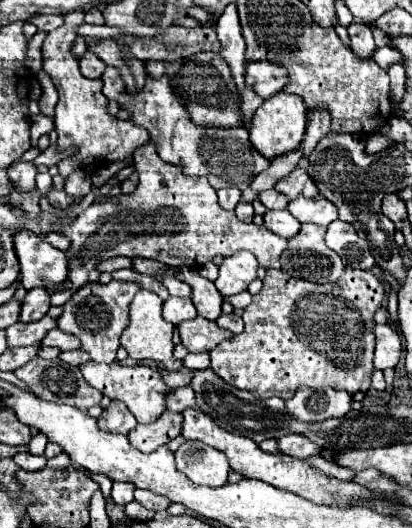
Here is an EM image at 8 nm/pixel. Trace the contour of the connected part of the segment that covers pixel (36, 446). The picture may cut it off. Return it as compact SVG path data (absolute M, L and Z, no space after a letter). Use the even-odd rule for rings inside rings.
M37 434L37 436L27 444L29 454L39 454L39 456L45 452L45 446L47 446L47 436L43 436L43 434Z

